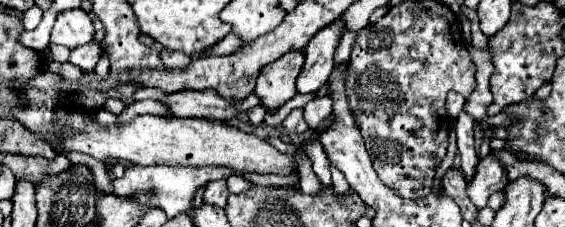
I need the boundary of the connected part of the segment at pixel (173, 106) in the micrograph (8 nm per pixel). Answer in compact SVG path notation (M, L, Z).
M183 90L171 94L163 104L169 106L171 114L181 118L205 118L205 120L231 120L241 112L251 110L259 104L255 94L245 96L243 100L227 100L217 96L215 90Z

